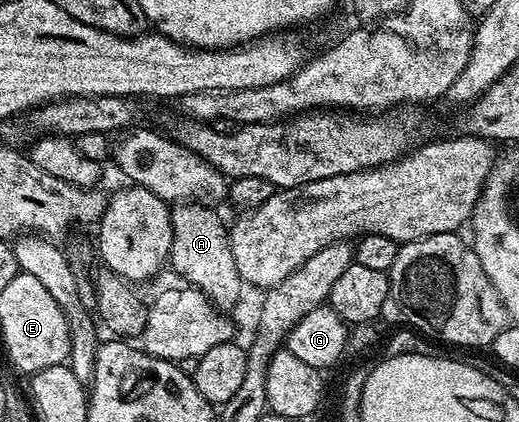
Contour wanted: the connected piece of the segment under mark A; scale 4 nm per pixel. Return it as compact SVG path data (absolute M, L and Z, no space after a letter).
M180 201L171 208L172 254L170 267L181 275L185 284L199 289L206 298L224 303L240 299L242 280L232 252L229 228L220 220L219 210L199 201Z

